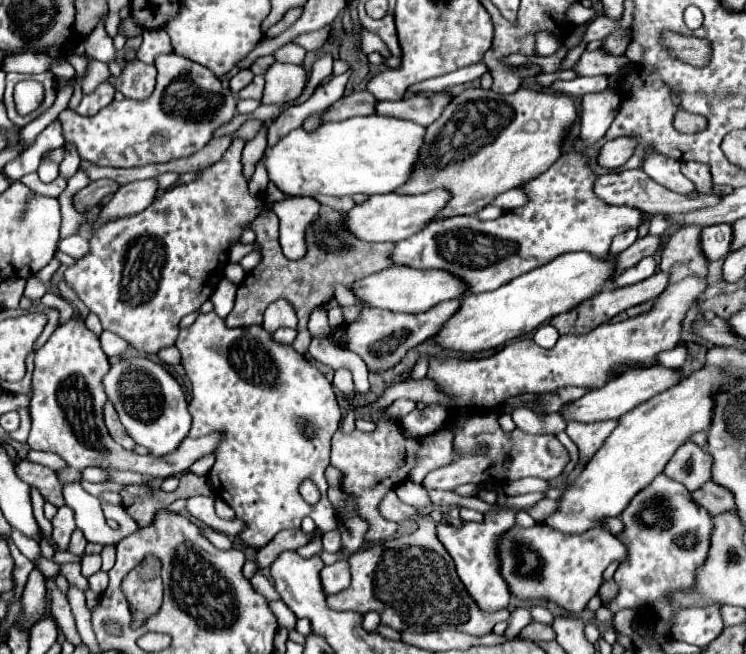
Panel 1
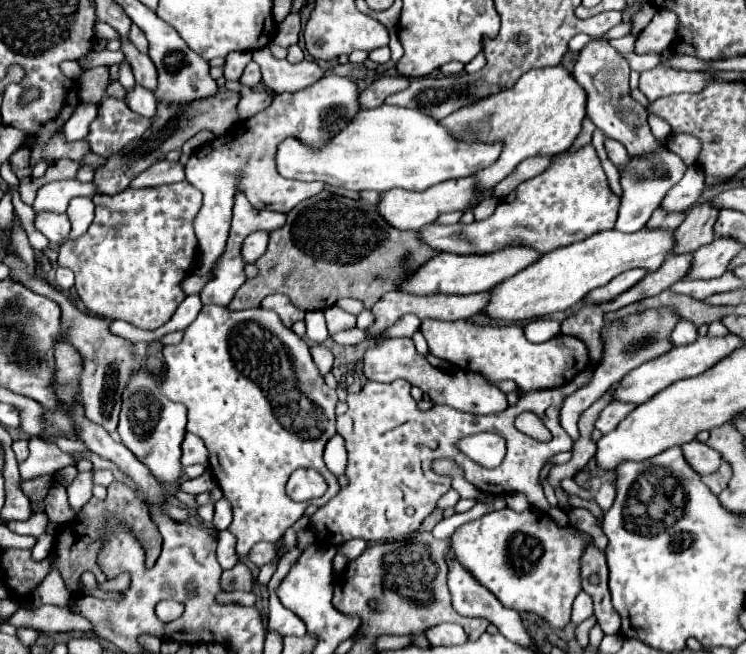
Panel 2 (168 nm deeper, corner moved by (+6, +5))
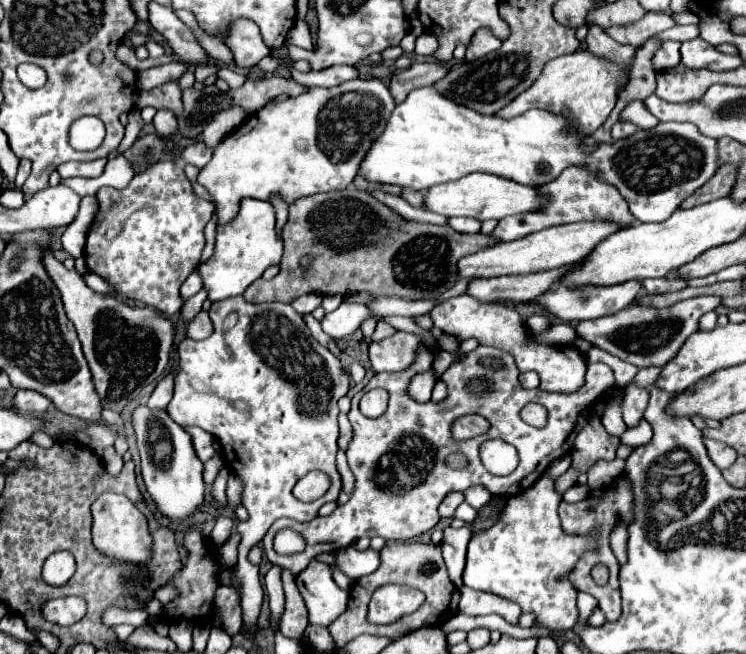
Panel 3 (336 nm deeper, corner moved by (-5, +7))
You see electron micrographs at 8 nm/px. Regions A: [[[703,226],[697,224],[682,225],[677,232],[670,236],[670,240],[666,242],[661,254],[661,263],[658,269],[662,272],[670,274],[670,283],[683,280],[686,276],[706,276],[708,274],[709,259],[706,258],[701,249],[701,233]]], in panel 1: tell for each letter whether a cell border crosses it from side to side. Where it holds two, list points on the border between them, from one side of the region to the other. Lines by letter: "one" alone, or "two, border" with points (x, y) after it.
A: one

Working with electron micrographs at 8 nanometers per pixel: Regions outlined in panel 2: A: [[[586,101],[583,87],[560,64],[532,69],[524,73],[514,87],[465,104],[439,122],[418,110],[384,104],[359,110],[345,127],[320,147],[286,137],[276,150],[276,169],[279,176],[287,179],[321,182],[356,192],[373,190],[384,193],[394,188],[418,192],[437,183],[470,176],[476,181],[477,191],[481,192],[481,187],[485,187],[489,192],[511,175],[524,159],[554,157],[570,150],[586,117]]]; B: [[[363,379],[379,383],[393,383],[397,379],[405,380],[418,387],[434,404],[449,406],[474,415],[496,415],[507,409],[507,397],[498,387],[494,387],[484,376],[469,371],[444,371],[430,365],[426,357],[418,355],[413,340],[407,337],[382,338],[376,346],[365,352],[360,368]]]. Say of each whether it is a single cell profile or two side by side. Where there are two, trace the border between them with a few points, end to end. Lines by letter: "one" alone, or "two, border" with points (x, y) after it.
A: two, border (437, 122), (461, 141), (482, 141), (501, 145), (497, 158), (472, 175)
B: one

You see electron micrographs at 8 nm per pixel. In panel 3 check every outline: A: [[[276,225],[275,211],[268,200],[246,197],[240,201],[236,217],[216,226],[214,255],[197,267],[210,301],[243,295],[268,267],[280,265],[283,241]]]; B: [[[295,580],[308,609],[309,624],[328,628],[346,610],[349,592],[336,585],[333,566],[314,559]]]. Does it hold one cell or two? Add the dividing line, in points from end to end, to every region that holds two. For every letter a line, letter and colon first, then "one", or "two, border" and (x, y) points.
A: one
B: one

